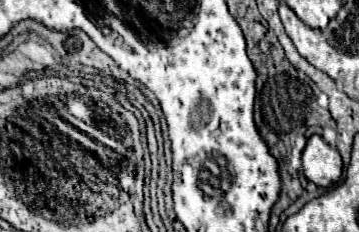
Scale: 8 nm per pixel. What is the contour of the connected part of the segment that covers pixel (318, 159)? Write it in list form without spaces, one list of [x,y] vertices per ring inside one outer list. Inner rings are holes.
[[[311,136],[303,150],[303,172],[309,182],[331,188],[337,186],[343,174],[343,162],[335,148],[331,148],[321,136]]]

